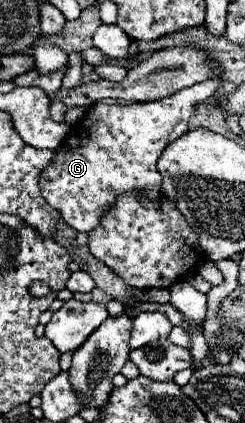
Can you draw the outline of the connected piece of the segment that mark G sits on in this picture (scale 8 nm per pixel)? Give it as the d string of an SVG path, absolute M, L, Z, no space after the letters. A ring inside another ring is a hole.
M212 77L212 79L206 79L204 83L196 83L192 87L186 87L182 91L170 95L170 97L150 101L150 103L124 103L124 105L120 105L120 103L114 103L114 105L92 103L88 107L86 115L70 127L62 145L56 149L56 157L42 171L40 189L42 189L44 199L56 211L60 211L66 225L70 225L76 231L88 233L100 223L100 215L104 213L104 209L108 205L112 205L112 201L118 197L118 193L148 189L152 195L160 195L162 177L156 169L158 157L162 155L162 151L166 149L168 143L176 141L180 135L184 135L188 131L188 119L192 117L194 107L200 101L214 97L218 87L220 87L220 79Z

